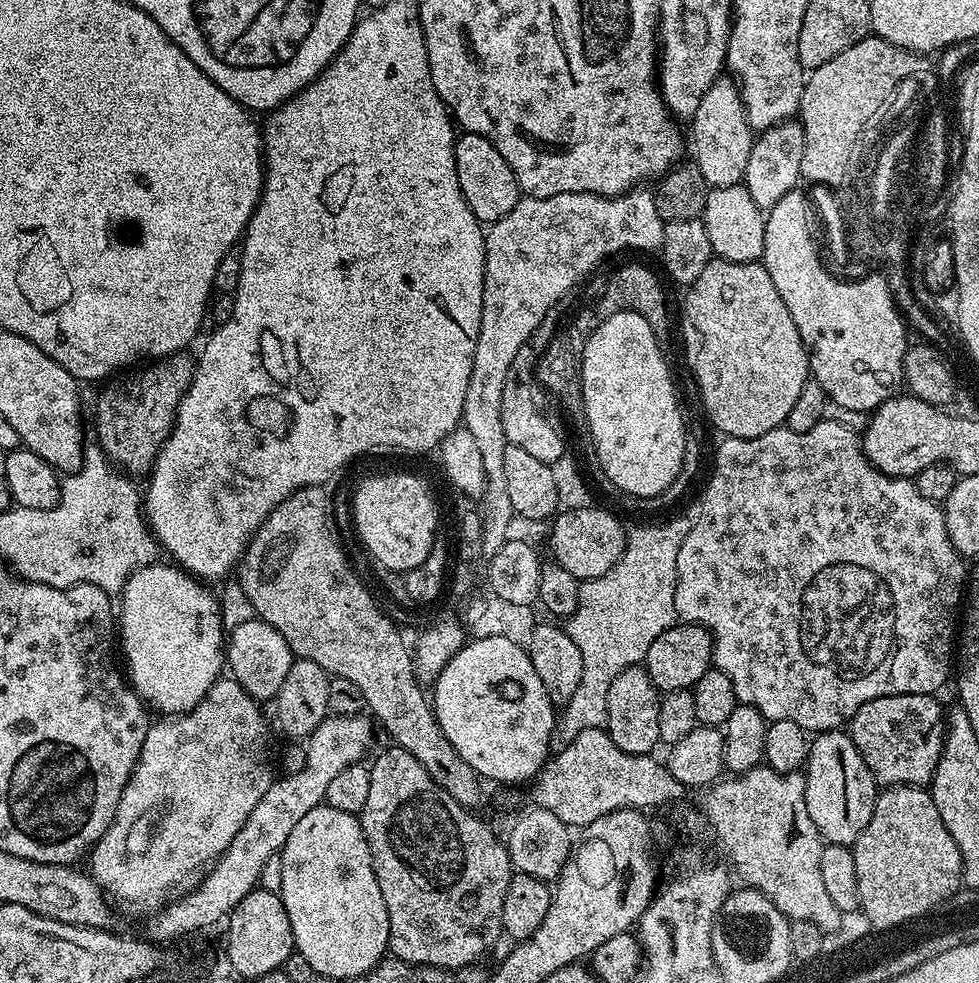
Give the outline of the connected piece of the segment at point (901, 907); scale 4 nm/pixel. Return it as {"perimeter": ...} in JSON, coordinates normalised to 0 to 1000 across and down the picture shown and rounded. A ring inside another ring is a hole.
{"perimeter":[[[921,798],[904,801],[896,809],[893,828],[889,828],[885,844],[876,848],[869,864],[872,882],[876,884],[877,927],[883,928],[884,934],[897,944],[895,946],[911,945],[916,936],[943,927],[949,920],[963,921],[967,911],[974,910],[977,902],[983,899],[981,866],[974,852],[970,852],[970,844],[966,844],[966,836],[962,836],[954,820],[951,805],[944,800]]]}

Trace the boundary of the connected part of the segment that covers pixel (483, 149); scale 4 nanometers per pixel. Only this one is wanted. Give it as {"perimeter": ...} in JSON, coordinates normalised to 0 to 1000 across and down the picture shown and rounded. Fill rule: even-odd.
{"perimeter":[[[474,134],[465,139],[464,145],[468,189],[472,189],[472,197],[480,214],[484,214],[491,229],[502,230],[509,227],[517,222],[517,218],[521,218],[521,214],[525,214],[525,210],[533,201],[525,173],[521,173],[517,161],[513,161],[513,157],[509,157],[509,153],[505,153],[505,149],[488,136]]]}

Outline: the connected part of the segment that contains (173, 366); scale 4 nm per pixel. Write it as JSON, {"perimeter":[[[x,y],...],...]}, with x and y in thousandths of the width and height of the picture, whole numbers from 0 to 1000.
{"perimeter":[[[187,357],[177,358],[175,362],[136,373],[111,386],[98,407],[101,455],[105,456],[111,469],[126,477],[132,485],[146,485],[154,481],[155,471],[163,461],[163,455],[172,449],[184,406],[194,393],[198,377],[197,363],[188,361],[192,360]]]}

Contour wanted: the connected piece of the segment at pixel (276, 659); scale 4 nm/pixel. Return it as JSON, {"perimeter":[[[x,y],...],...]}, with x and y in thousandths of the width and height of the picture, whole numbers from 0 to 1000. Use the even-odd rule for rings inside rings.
{"perimeter":[[[258,629],[255,633],[247,633],[247,637],[236,640],[231,647],[231,680],[236,691],[242,692],[247,698],[247,702],[251,702],[251,706],[255,706],[263,714],[281,713],[284,702],[288,702],[288,693],[292,690],[292,685],[296,683],[300,668],[296,657],[292,653],[292,649],[288,649],[288,645],[284,645],[284,641],[280,641],[280,637],[276,637],[270,631]]]}

